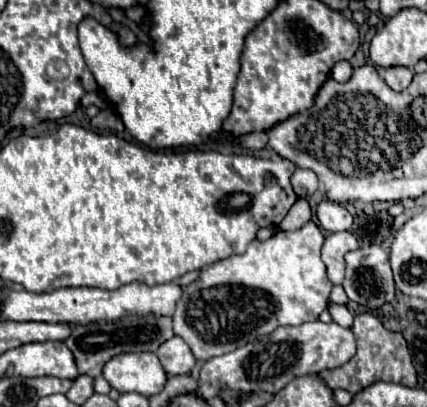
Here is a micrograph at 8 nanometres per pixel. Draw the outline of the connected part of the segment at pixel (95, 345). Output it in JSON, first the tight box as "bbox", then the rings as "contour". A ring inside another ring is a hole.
{"bbox":[64,316,174,376],"contour":[[[138,316],[138,318],[124,318],[118,322],[94,322],[94,324],[74,324],[70,340],[64,344],[74,352],[76,364],[80,374],[88,376],[102,376],[104,364],[124,352],[156,352],[166,340],[174,338],[172,318],[170,316]]]}

